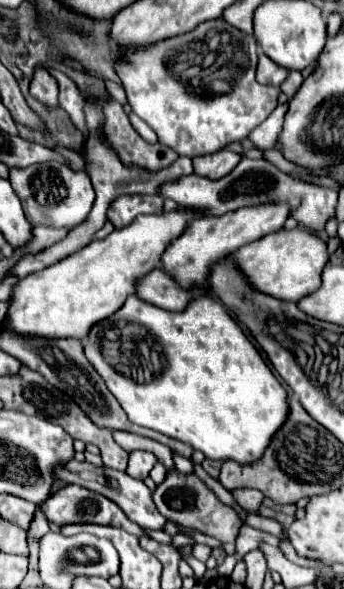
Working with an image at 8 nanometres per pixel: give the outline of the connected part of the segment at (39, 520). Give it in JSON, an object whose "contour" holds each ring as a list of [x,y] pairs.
{"contour":[[[39,510],[35,513],[31,527],[29,527],[29,541],[39,541],[47,531],[49,531],[49,523],[47,523],[45,515]]]}

